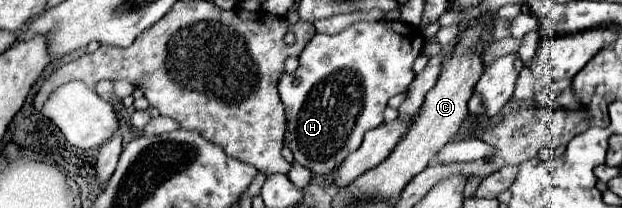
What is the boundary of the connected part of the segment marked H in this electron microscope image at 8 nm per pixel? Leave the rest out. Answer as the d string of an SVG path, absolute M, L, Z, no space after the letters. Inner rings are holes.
M380 20L357 22L335 36L315 34L299 56L299 68L279 80L287 116L285 140L295 162L315 174L329 174L355 152L363 134L383 124L387 100L405 92L415 78L413 62L423 50L421 36L409 24Z

